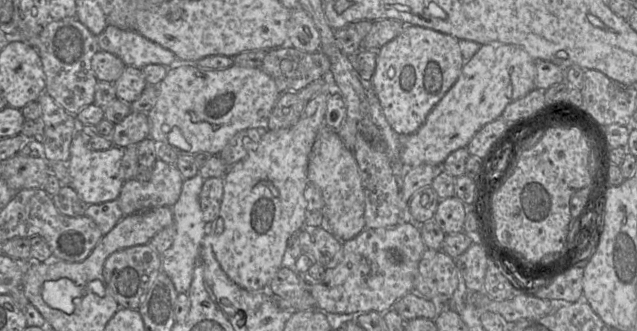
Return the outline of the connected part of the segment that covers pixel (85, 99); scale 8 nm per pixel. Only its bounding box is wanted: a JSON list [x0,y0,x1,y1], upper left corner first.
[26,17,99,116]

